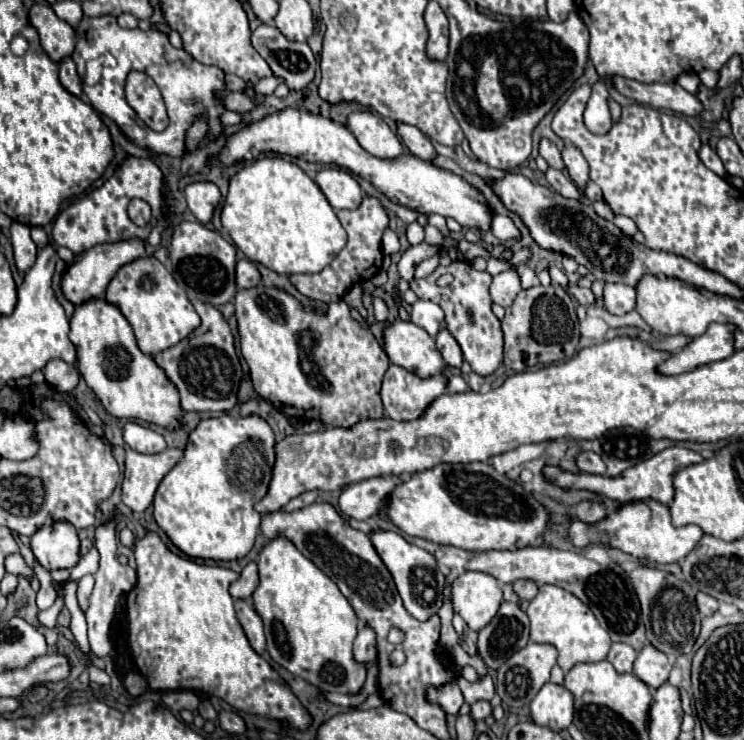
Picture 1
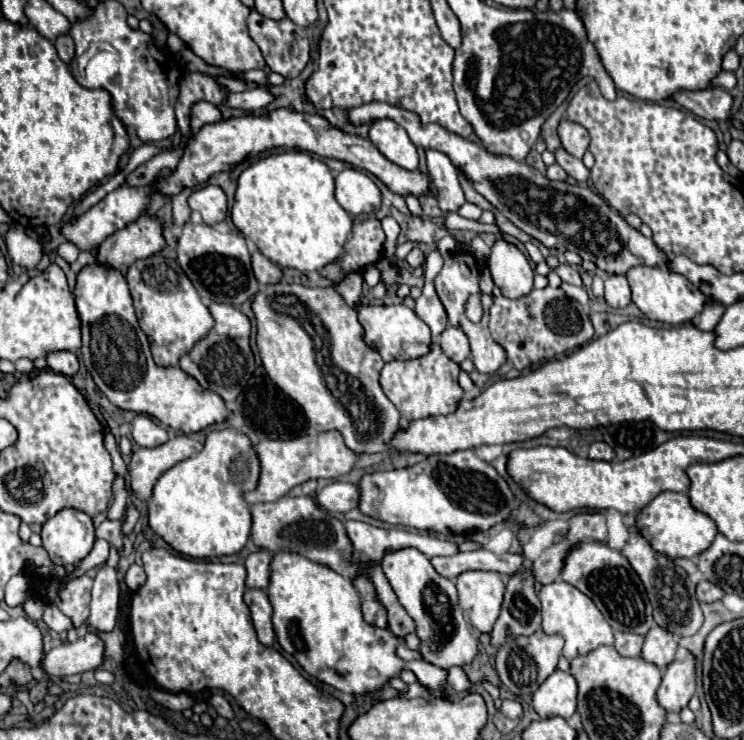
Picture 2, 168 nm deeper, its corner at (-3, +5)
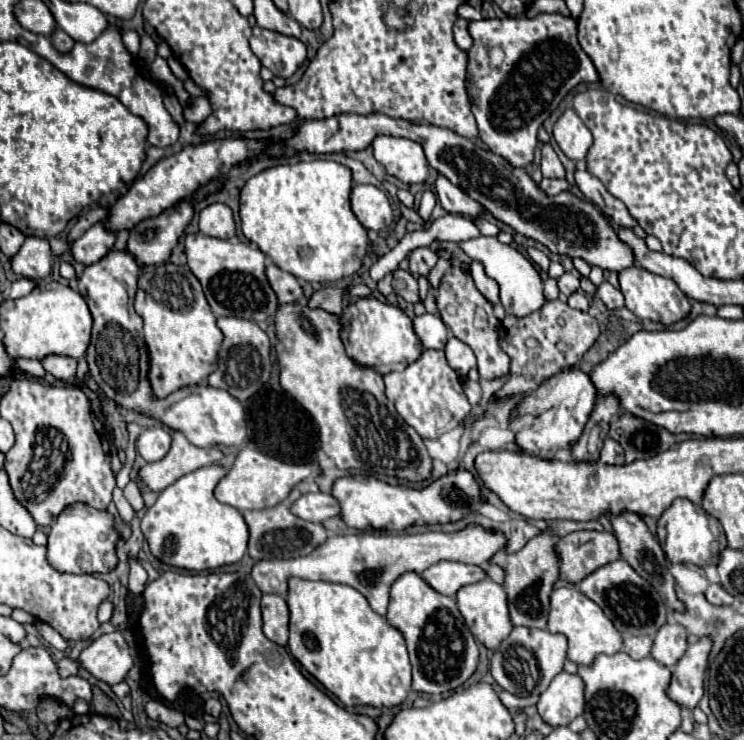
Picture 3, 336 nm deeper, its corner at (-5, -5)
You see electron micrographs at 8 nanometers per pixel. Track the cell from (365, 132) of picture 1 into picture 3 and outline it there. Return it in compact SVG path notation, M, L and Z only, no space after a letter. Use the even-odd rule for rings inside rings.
M376 136L372 148L374 158L390 176L402 180L404 184L418 184L426 180L428 162L418 142L396 136Z

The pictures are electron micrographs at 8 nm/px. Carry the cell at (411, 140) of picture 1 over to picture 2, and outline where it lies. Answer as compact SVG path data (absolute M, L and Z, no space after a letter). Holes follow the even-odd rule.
M426 150L426 162L428 162L428 172L432 178L432 184L436 186L436 196L438 196L440 208L444 212L458 210L464 204L464 192L458 182L458 170L452 166L448 156L444 156L438 150Z

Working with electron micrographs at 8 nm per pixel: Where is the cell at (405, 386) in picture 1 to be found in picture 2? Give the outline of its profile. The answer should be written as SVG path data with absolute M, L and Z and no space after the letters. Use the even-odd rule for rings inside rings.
M432 342L430 352L420 358L406 360L406 362L394 360L384 364L380 386L388 396L388 400L400 410L402 418L412 422L420 418L438 416L438 414L450 414L456 410L456 404L460 404L460 400L464 398L464 390L458 384L458 372L460 366L448 360L448 356L444 356L440 346Z

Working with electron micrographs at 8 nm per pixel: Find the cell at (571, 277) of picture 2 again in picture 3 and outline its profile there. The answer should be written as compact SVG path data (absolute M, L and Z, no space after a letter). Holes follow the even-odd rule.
M566 272L566 274L562 274L562 276L558 278L558 286L560 286L560 292L562 292L562 294L570 296L572 292L576 292L576 290L580 288L580 280L578 280L576 276L572 276L570 272Z

